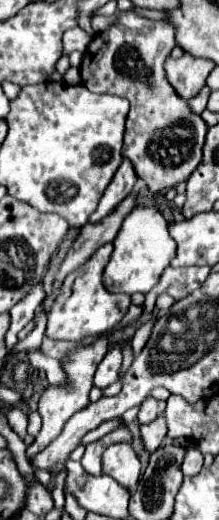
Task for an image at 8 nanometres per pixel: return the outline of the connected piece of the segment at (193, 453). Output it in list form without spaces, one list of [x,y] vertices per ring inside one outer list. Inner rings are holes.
[[[187,444],[185,448],[185,458],[183,458],[183,474],[185,476],[195,476],[195,472],[199,472],[203,466],[203,454],[199,452],[199,448],[195,448],[195,444]]]

